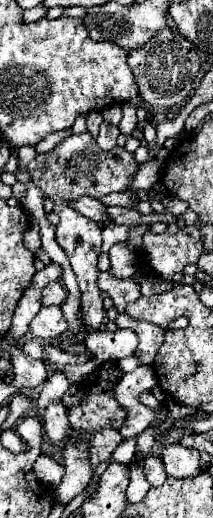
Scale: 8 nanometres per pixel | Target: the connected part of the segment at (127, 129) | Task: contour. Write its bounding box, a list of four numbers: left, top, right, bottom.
[118,104,136,136]

